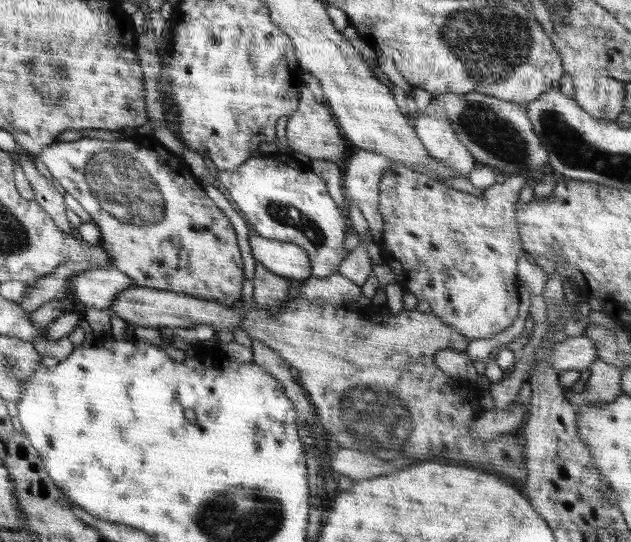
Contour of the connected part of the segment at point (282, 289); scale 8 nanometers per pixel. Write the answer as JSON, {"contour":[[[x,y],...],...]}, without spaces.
{"contour":[[[261,263],[255,266],[253,305],[260,310],[266,309],[272,316],[280,312],[292,297],[296,297],[296,291],[292,289],[292,283],[289,278],[285,278],[272,273]]]}

